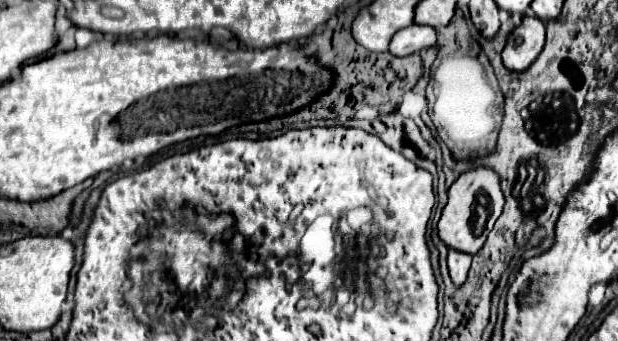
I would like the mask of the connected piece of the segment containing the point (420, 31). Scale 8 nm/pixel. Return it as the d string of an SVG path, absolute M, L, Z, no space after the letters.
M411 24L395 32L395 36L389 42L389 52L393 56L409 56L419 52L421 48L433 48L435 44L437 44L437 38L431 26Z

